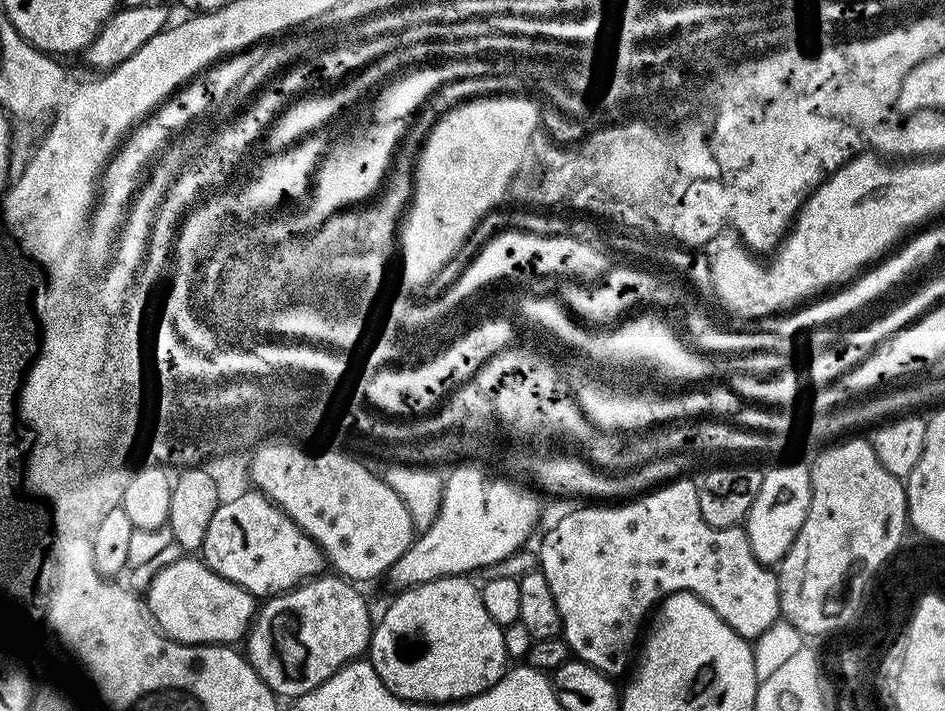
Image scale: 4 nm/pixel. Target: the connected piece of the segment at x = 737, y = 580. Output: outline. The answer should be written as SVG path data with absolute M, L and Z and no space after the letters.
M673 480L627 502L612 502L607 506L580 506L584 508L576 508L569 516L562 517L545 534L540 544L538 568L554 594L560 610L562 635L575 659L586 661L608 676L620 678L633 663L634 656L628 651L636 639L641 639L640 627L648 611L650 616L664 597L672 596L675 592L692 592L699 600L706 601L738 635L749 642L755 641L768 627L781 619L780 581L777 573L762 563L754 550L750 550L748 534L743 527L709 526L706 518L702 518L702 510L698 506L696 484L690 480Z

